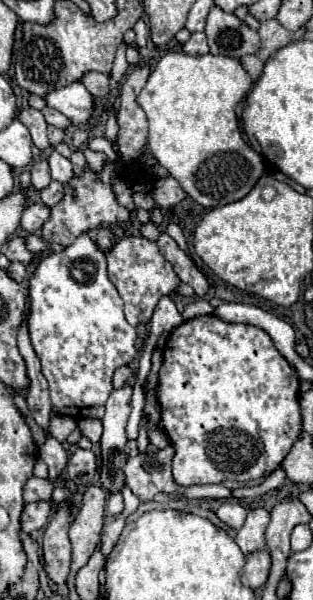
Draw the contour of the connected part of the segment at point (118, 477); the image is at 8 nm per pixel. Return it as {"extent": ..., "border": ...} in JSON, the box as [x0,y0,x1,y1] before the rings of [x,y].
{"extent":[100,386,132,492],"border":[[[122,386],[118,390],[112,390],[108,402],[106,402],[106,414],[102,418],[104,424],[104,434],[100,440],[102,448],[102,488],[106,492],[120,492],[124,486],[124,462],[126,462],[126,452],[124,444],[126,434],[124,426],[130,416],[130,398],[132,398],[132,386]]]}

